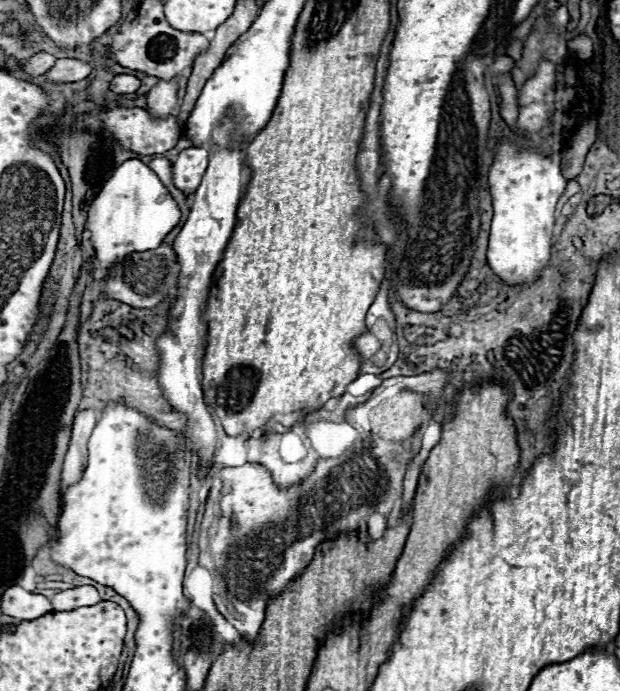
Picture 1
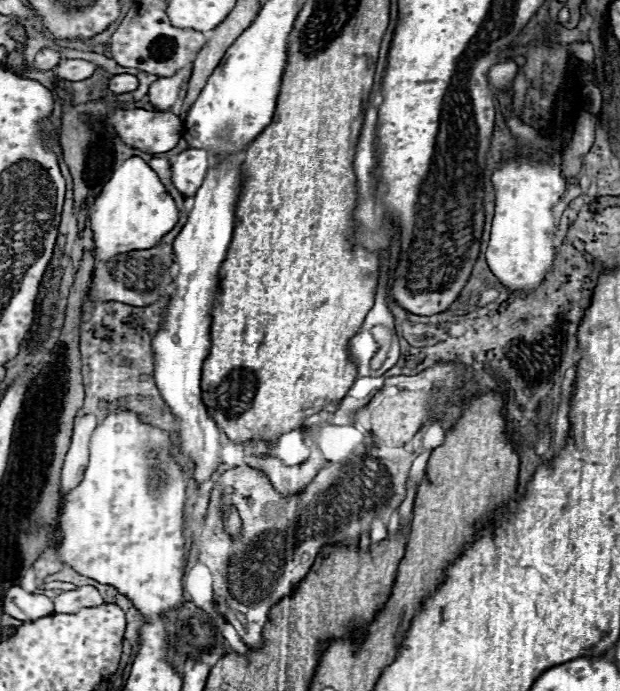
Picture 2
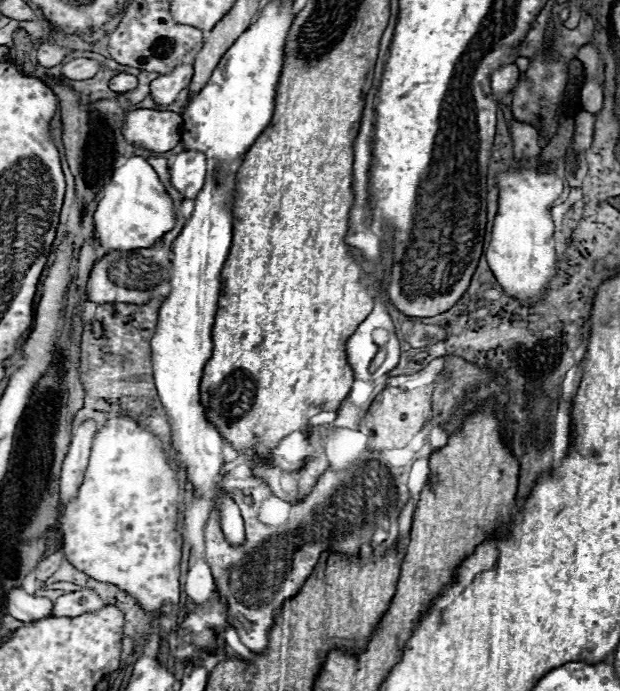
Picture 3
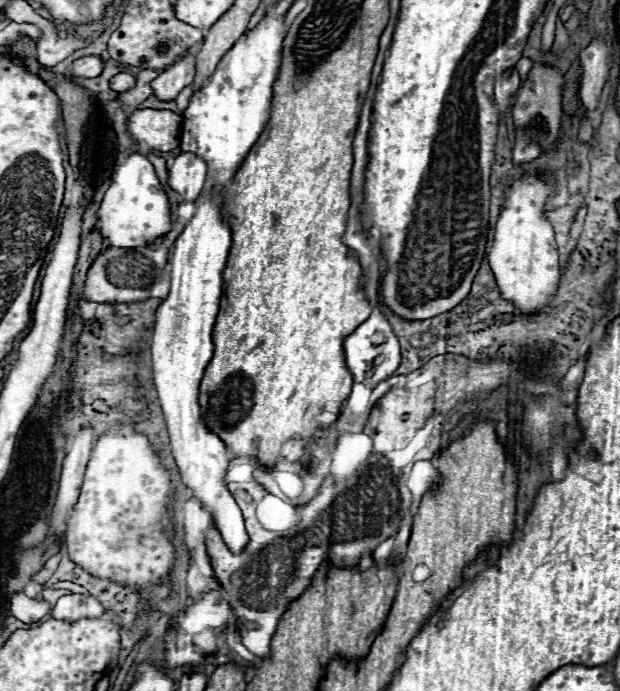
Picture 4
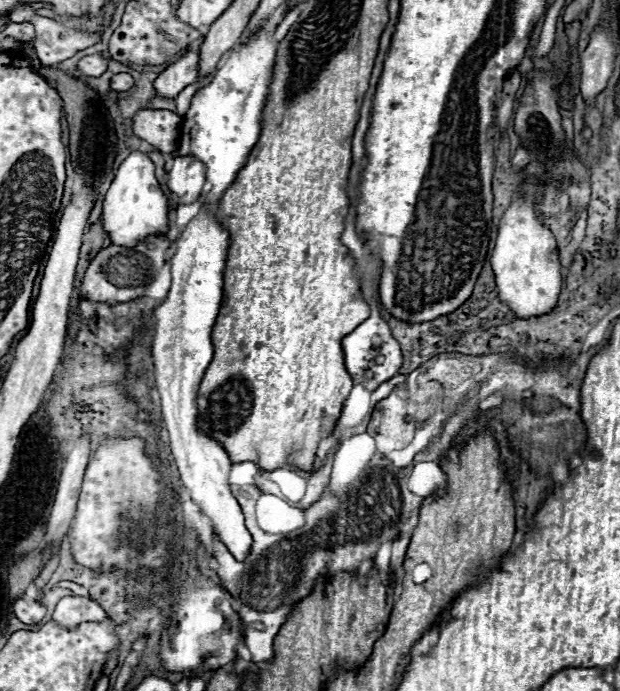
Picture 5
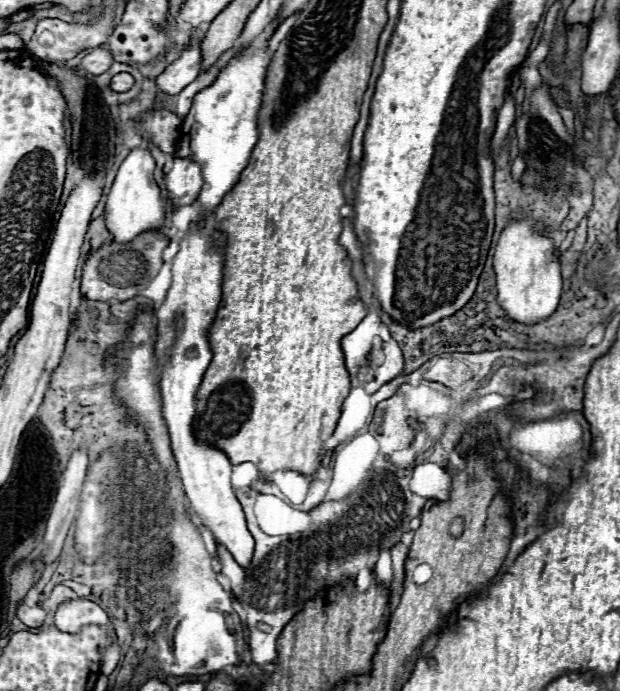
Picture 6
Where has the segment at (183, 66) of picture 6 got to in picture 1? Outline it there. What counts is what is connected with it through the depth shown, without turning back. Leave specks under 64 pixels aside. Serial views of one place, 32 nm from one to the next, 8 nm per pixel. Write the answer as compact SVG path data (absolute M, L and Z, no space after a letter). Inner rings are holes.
M178 78L160 80L156 86L150 88L150 92L146 96L148 98L148 114L154 120L162 120L162 118L174 116L176 88L178 88Z

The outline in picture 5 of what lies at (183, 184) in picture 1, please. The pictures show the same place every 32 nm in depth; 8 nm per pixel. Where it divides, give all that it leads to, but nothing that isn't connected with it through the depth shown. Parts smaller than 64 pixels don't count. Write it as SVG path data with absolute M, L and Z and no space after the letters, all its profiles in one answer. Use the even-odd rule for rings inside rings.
M176 156L168 172L168 188L180 198L180 204L192 204L200 198L206 166L194 156Z

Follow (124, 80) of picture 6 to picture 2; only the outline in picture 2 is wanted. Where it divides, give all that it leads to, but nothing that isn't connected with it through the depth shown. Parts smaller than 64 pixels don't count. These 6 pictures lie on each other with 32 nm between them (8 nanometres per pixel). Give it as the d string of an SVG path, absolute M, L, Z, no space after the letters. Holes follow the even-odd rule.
M116 74L110 80L110 90L114 94L124 94L124 92L134 92L138 88L138 78L132 74Z

